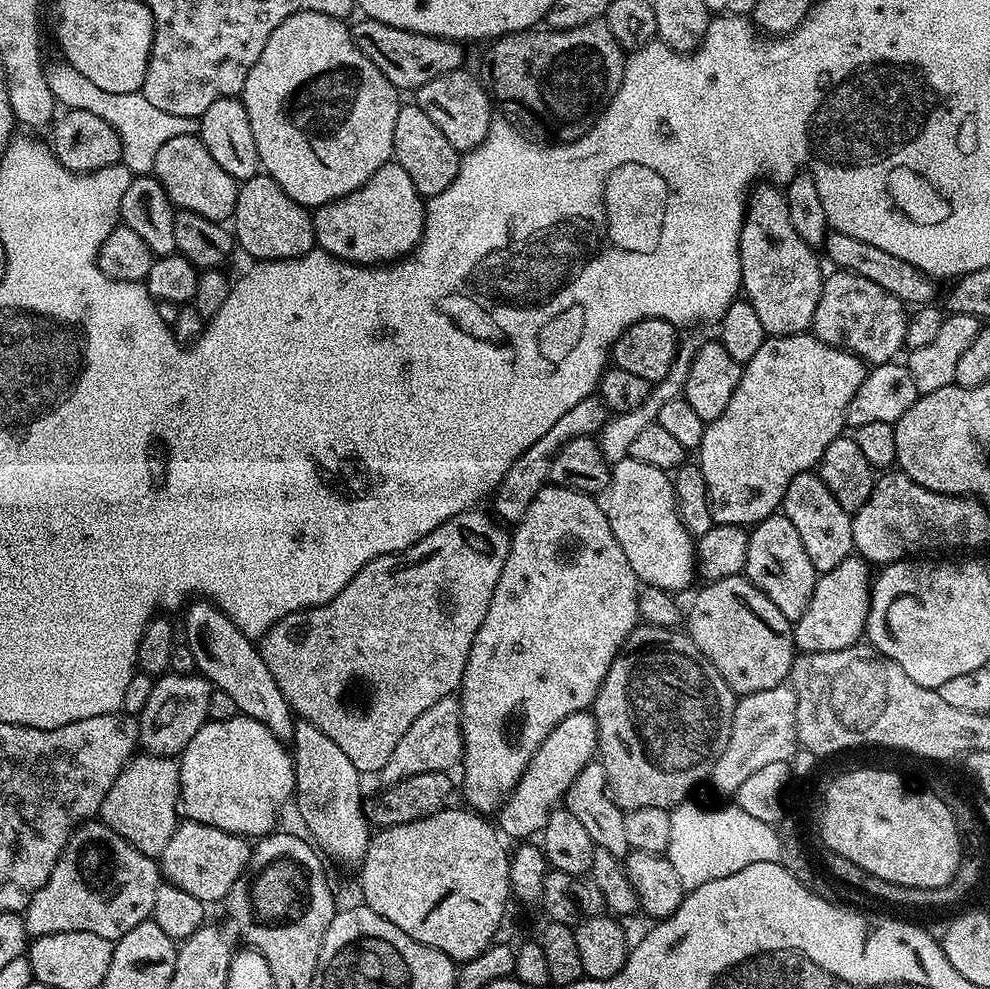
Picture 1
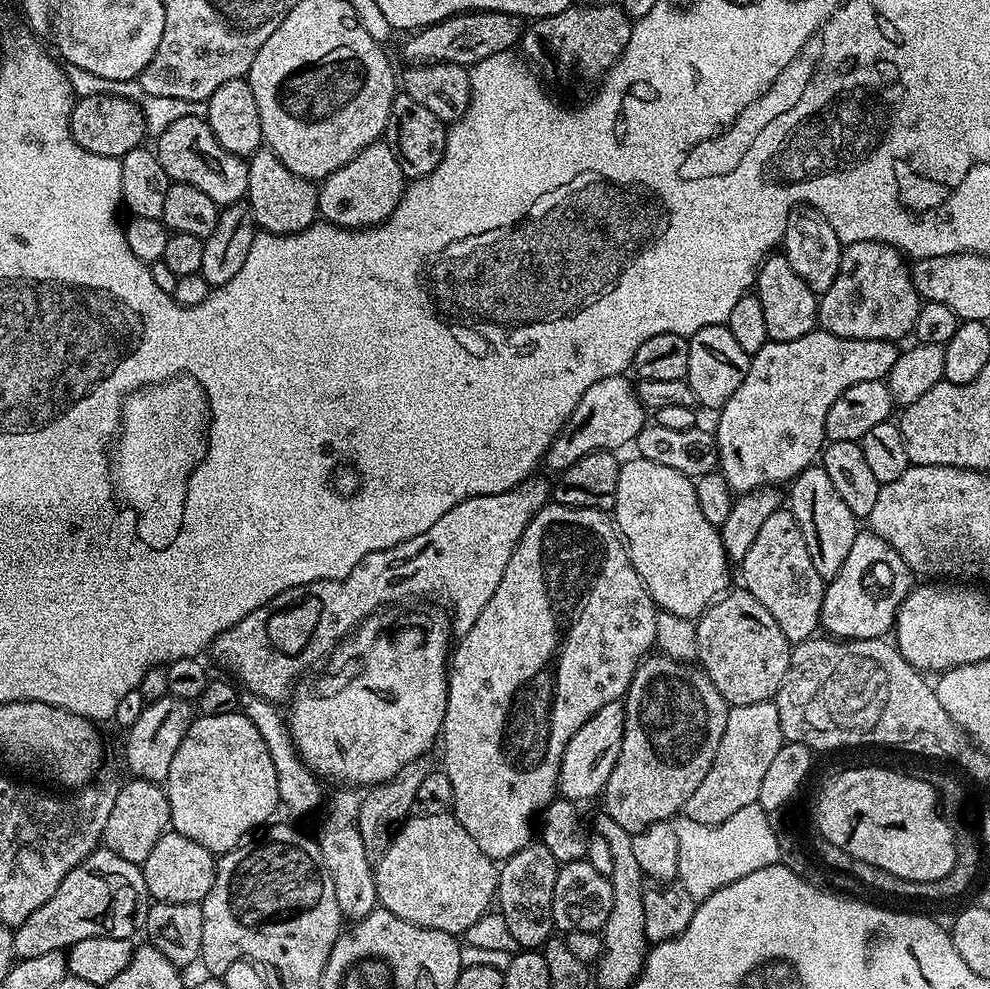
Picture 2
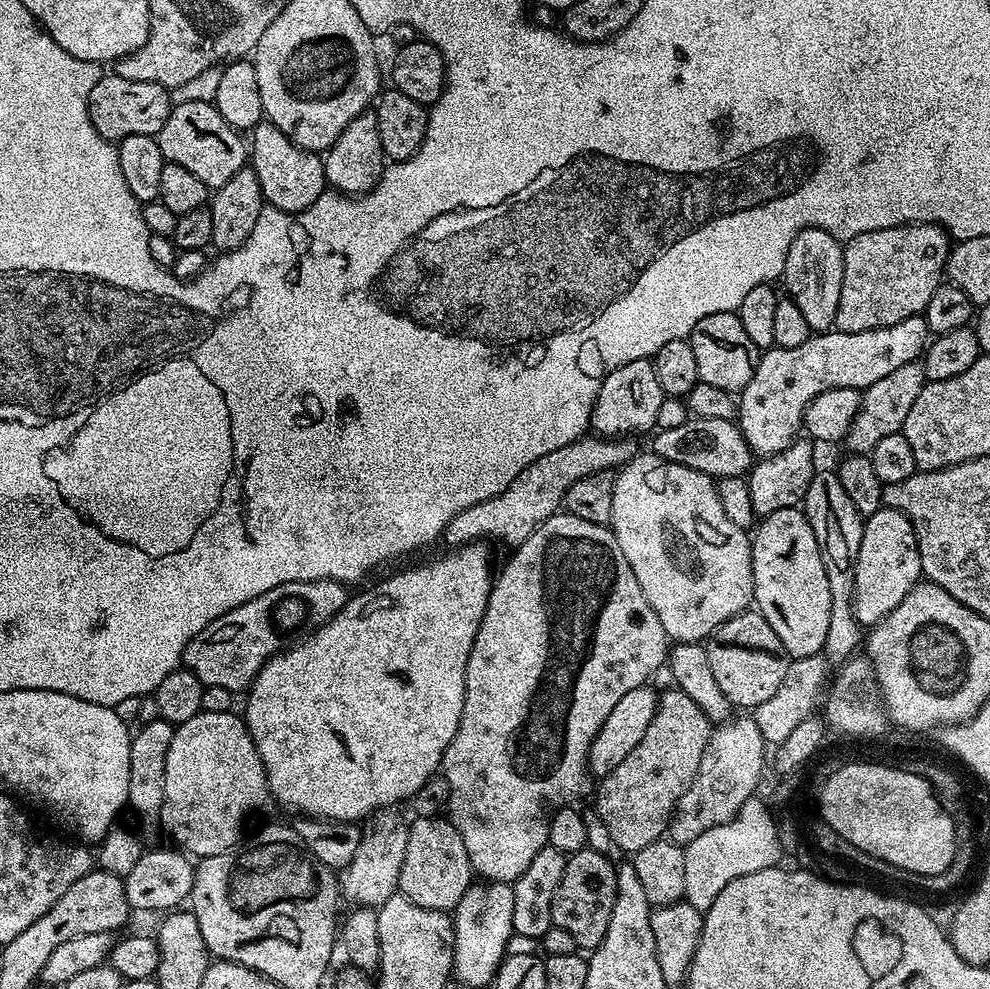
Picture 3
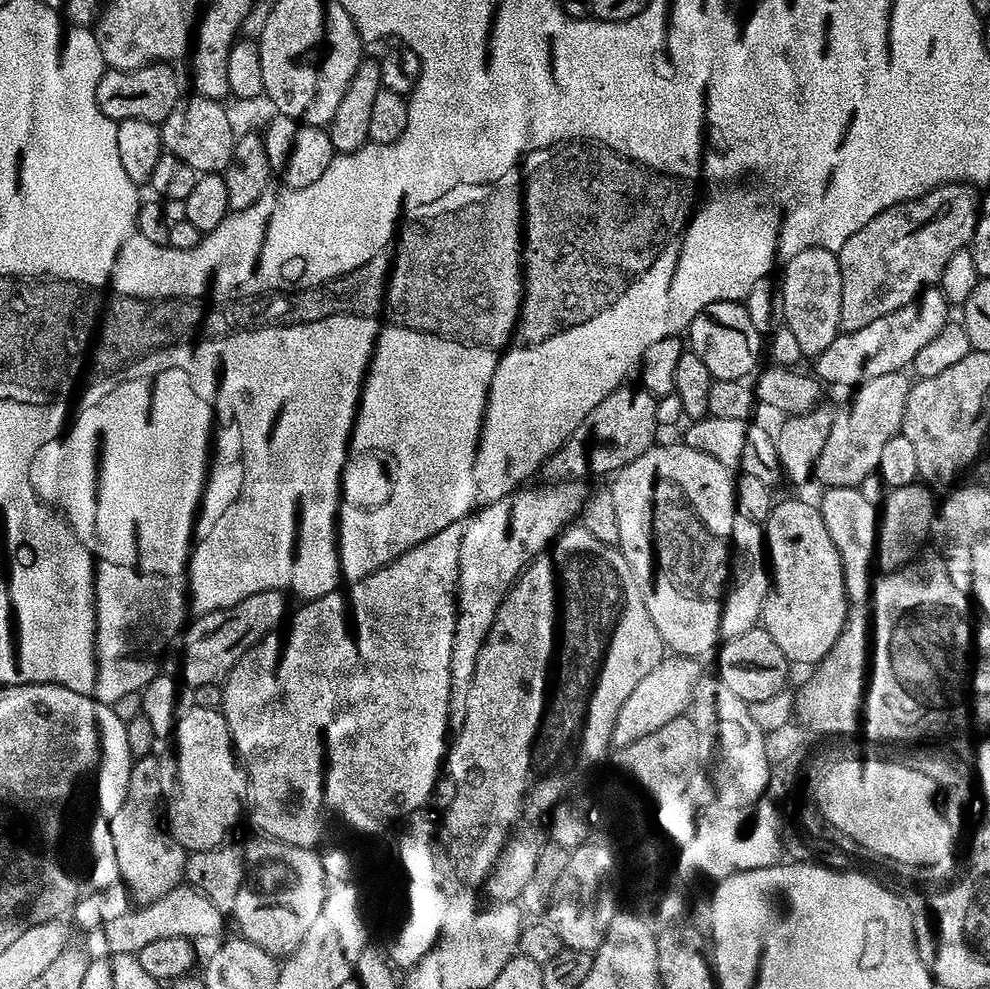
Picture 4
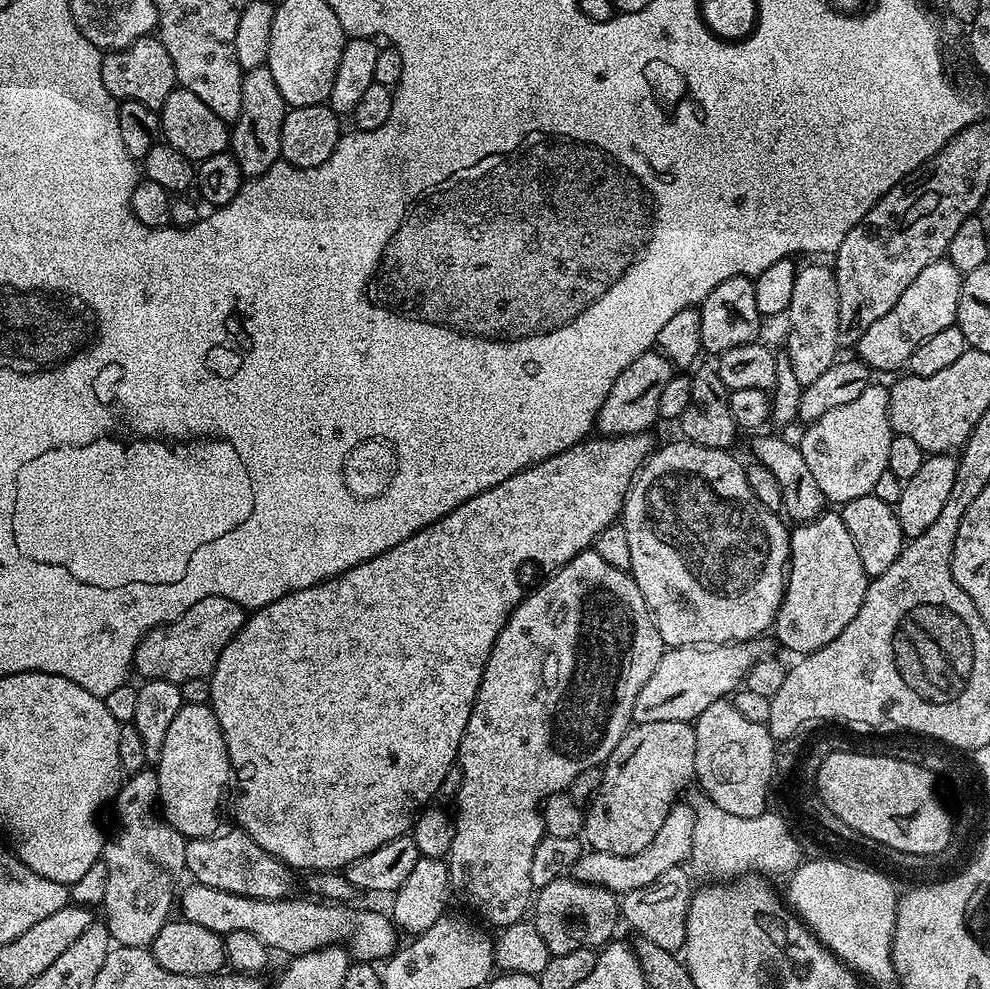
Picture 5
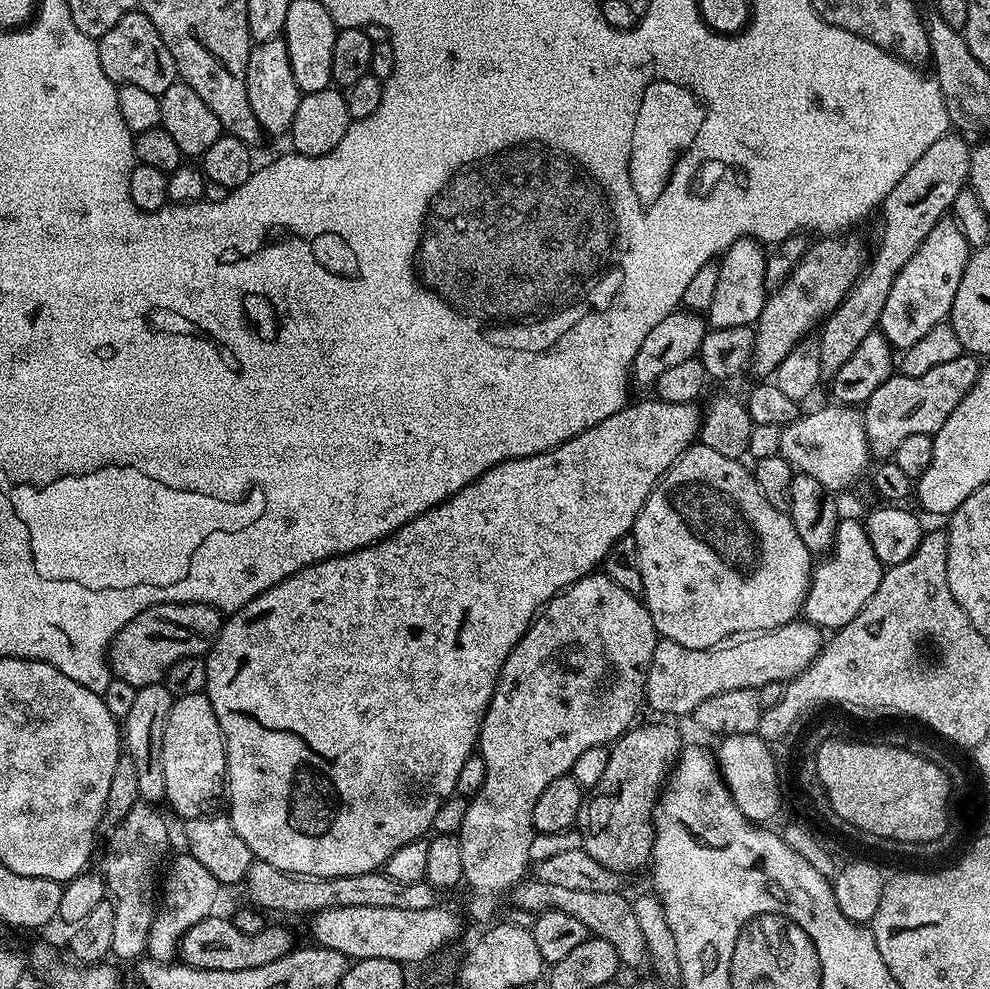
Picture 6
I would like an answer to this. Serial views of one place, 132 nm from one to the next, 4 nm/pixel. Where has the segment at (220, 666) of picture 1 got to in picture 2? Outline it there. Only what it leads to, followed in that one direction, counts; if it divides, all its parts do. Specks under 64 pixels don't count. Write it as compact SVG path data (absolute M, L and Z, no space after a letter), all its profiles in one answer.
M241 695L240 708L244 716L254 722L254 730L262 734L262 742L266 742L266 750L270 750L270 762L274 762L274 772L278 774L278 794L281 805L286 809L293 808L296 812L312 812L325 803L326 794L320 790L321 781L315 772L305 764L300 752L294 746L292 735L288 733L288 722L283 711L280 712L273 701L253 696Z

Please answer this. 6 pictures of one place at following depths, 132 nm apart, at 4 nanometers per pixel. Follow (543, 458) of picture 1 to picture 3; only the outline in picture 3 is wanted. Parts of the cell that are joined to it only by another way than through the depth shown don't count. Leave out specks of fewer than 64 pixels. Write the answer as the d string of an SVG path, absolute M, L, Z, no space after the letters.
M651 359L626 362L626 366L618 366L604 381L596 395L596 401L592 407L591 431L597 436L605 438L628 438L631 432L651 433L656 428L658 410L666 399L662 386L658 386L658 374L654 370Z

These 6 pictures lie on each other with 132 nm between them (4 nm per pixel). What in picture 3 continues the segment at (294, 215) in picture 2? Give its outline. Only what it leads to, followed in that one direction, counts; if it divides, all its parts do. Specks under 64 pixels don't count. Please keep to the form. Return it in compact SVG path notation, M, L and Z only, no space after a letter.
M261 122L251 129L250 166L258 174L258 186L262 186L265 205L283 212L301 212L314 202L326 190L324 179L324 161L317 153L299 148L294 141L286 138L278 126Z

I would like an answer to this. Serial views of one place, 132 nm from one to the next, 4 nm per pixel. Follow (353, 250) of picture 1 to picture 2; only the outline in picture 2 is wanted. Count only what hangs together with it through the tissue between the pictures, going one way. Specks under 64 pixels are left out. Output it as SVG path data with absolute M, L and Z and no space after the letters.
M378 139L350 158L346 166L319 181L318 212L327 223L340 228L375 228L398 206L405 187L406 177L402 166L398 166L398 158L394 158L394 150L383 139Z

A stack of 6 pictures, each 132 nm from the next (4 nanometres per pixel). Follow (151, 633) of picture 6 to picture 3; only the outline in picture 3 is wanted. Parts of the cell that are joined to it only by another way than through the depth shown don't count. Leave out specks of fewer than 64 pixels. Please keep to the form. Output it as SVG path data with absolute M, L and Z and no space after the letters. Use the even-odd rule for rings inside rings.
M307 580L274 586L274 590L266 590L266 594L250 598L250 602L242 602L242 606L222 614L222 618L214 618L210 626L194 634L184 651L183 667L204 685L226 686L226 690L234 694L243 693L252 687L260 667L285 647L284 636L295 628L297 637L309 635L310 630L338 614L349 595L349 589L337 580ZM284 612L289 612L289 616L284 616Z

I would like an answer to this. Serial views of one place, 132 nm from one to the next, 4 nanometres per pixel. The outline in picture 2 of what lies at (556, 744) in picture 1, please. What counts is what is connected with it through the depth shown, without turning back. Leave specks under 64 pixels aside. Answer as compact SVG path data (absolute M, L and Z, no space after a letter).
M620 700L610 702L598 710L570 738L560 763L560 782L558 792L565 800L581 802L592 800L601 795L610 778L610 770L614 770L614 762L618 762L618 750L622 750L622 734L624 733L624 705Z

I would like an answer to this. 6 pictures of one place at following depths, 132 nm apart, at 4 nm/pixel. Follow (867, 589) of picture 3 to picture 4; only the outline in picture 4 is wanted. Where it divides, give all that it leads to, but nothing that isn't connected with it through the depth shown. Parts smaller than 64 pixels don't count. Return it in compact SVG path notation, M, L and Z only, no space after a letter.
M923 482L910 486L898 486L885 495L884 503L878 508L878 527L876 530L875 567L881 573L896 572L899 568L915 560L920 548L933 531L938 511L938 500L935 500L933 489Z

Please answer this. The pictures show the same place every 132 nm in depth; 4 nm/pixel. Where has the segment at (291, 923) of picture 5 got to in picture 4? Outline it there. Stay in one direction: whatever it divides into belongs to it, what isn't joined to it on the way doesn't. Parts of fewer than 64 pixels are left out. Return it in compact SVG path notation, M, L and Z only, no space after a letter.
M181 886L170 890L170 894L162 894L149 904L133 907L126 914L114 918L110 922L102 922L102 926L94 926L94 930L83 933L82 951L89 960L111 958L114 954L137 955L150 942L158 942L161 938L186 938L193 942L208 940L216 936L226 925L224 913L210 902L196 888Z

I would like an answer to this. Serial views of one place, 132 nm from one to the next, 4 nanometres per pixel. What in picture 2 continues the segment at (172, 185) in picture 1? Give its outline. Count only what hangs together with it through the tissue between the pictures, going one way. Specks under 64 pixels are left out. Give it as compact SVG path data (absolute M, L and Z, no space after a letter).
M196 116L180 118L157 135L154 142L156 157L162 162L162 170L166 170L169 181L203 190L221 206L239 204L247 197L248 160L230 154L230 150L214 138L214 130L210 130L207 119Z

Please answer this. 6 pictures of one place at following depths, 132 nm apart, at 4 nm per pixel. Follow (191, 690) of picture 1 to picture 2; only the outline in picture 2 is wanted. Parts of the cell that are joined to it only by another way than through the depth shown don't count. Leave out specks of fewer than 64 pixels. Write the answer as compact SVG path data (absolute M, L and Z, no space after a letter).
M177 696L158 698L158 702L145 704L138 722L126 729L125 736L128 737L124 740L124 758L132 771L131 775L138 780L163 785L170 774L174 753L178 746L182 746L182 738L186 738L186 730L192 725L193 719L193 705Z

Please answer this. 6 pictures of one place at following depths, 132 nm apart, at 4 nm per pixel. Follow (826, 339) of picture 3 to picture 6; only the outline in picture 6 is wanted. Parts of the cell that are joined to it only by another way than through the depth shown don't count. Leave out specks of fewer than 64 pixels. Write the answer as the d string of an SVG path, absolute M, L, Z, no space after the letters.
M951 218L939 220L926 234L922 246L914 250L910 262L898 270L890 294L886 294L886 306L882 306L878 330L892 344L893 349L903 350L914 346L934 326L945 323L952 315L954 294L958 294L958 282L966 270L970 249L962 230Z

